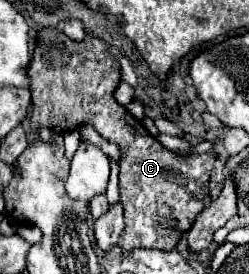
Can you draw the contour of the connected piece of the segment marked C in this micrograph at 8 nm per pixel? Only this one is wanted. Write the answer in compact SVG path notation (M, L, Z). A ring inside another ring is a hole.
M38 28L36 34L36 48L32 54L32 62L28 68L30 78L30 92L32 92L32 110L28 112L30 126L36 132L38 126L46 126L50 130L66 132L78 128L82 122L90 122L96 132L114 142L120 148L119 188L120 202L124 206L124 230L118 238L118 246L124 250L130 248L158 248L158 250L172 250L186 228L190 228L192 220L198 212L208 204L208 180L214 168L214 150L208 154L196 154L190 158L176 158L168 152L156 138L152 138L140 120L130 116L130 112L114 100L114 90L120 84L120 64L110 54L110 46L98 38L86 38L82 42L70 40L64 32L56 28Z

